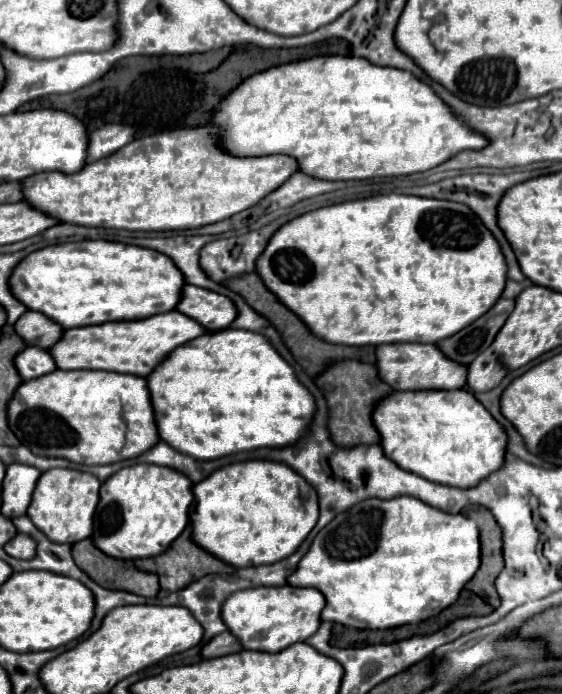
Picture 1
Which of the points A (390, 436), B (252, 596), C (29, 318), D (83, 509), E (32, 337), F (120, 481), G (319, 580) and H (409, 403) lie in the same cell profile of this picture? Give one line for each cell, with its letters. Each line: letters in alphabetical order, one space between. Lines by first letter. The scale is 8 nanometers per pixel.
A H
B
C E
D
F
G

